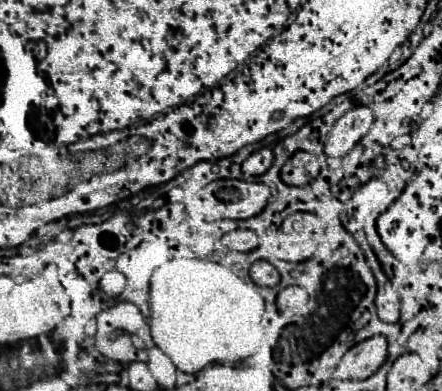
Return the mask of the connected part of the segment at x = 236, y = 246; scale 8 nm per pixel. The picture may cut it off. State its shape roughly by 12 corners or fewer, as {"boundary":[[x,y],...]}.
{"boundary":[[237,228],[223,236],[223,244],[237,252],[259,246],[253,230]]}

